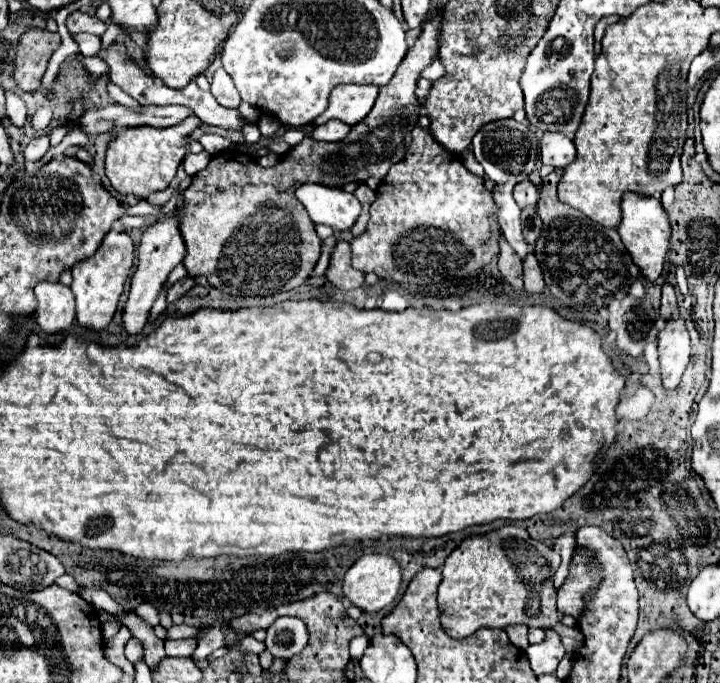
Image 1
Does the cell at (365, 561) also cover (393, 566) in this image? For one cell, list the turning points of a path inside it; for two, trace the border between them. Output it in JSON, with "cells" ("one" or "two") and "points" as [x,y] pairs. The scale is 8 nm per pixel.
{"cells":"one","points":[[379,565]]}

